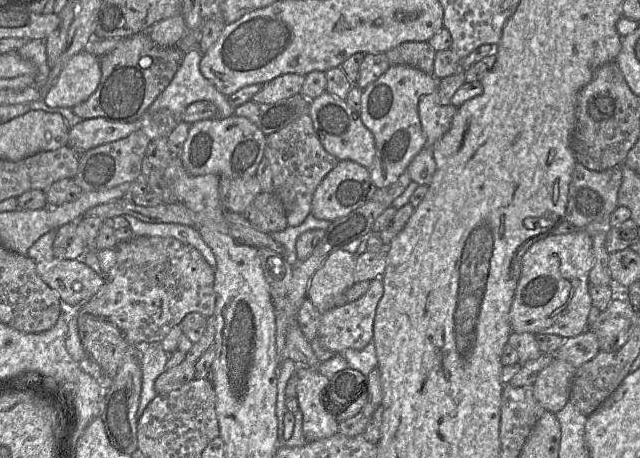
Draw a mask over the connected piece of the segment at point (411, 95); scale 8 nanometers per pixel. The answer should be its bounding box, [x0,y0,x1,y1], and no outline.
[360,65,439,188]

